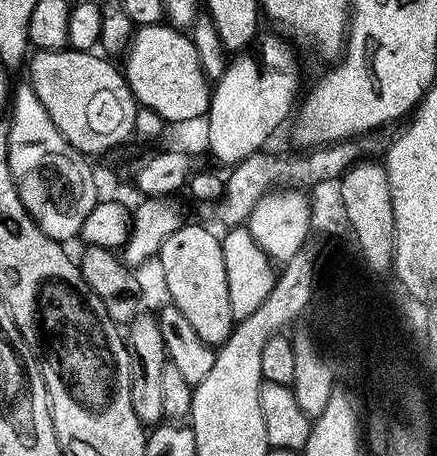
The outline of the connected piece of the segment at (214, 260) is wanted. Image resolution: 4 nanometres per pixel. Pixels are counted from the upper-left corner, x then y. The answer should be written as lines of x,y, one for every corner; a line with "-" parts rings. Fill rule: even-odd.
185,222
161,244
159,261
161,276
165,279
168,299
179,310
187,322
210,346
220,346
233,330
235,319
228,297
227,269
224,265
223,250
218,233
215,234
201,224

